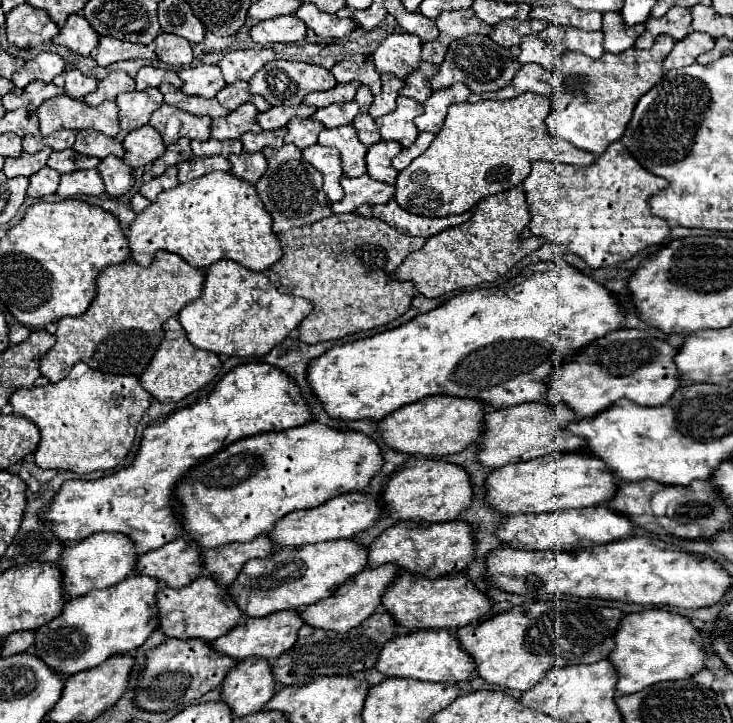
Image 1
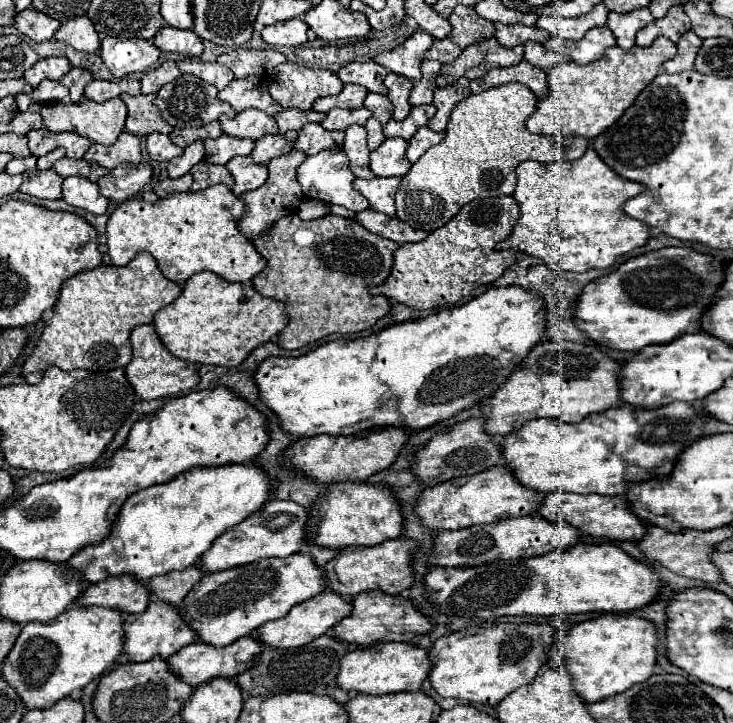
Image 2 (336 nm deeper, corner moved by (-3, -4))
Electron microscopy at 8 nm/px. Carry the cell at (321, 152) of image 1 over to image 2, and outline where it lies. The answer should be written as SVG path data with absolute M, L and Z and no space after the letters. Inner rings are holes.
M330 148L330 150L318 152L314 156L306 156L306 160L298 168L298 182L300 182L306 198L320 200L326 204L338 204L338 206L344 206L352 212L360 212L360 210L366 210L370 204L360 192L356 192L352 188L354 178L356 176L352 174L352 170L348 166L348 156L344 154L342 148Z

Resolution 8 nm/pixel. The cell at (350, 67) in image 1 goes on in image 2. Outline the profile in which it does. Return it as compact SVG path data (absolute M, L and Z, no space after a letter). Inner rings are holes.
M350 62L346 66L342 66L338 70L338 78L348 84L362 84L368 92L378 92L378 94L386 94L386 86L384 86L384 78L386 78L388 70L376 62Z

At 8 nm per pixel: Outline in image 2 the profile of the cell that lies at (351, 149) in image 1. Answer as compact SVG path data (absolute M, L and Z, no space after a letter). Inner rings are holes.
M350 126L346 130L346 138L342 144L342 150L350 158L350 170L356 174L356 178L372 178L370 170L370 150L366 146L366 128L364 126Z

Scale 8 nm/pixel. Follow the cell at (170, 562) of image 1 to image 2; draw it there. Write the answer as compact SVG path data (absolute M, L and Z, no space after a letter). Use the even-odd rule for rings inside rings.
M114 576L98 584L86 586L84 594L76 598L78 606L104 606L116 608L126 614L140 614L146 610L150 600L148 588L136 582L132 576Z

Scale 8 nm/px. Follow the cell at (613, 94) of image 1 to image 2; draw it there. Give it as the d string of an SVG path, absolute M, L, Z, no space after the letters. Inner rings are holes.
M656 38L652 46L632 46L624 50L620 46L608 48L600 60L590 64L566 62L554 66L548 72L548 96L538 102L536 110L528 116L528 130L534 134L560 134L560 136L584 136L588 140L602 134L612 126L620 114L636 96L660 74L662 64L676 54L676 44L668 38Z

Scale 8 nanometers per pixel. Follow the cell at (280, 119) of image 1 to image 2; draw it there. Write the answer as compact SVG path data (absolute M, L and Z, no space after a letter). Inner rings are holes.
M288 108L288 110L282 110L280 114L274 116L276 122L278 122L278 128L280 128L280 134L288 132L288 130L302 130L304 124L308 122L322 122L326 118L324 112L314 112L314 110L298 110L298 108Z

